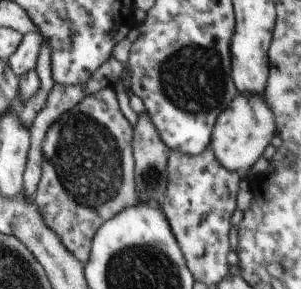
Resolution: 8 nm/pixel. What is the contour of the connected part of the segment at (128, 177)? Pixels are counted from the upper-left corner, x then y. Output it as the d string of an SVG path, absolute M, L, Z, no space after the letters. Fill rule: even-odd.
M106 88L89 95L73 110L67 111L51 126L44 142L45 162L40 187L33 198L40 206L48 225L56 230L65 246L87 264L92 257L92 244L101 226L116 217L123 209L139 202L136 185L136 158L132 144L135 128L119 106L115 89Z

